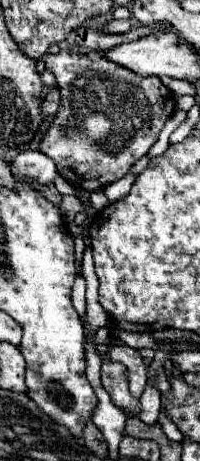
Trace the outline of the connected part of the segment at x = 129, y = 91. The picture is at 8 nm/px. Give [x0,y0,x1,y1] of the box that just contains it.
[41,51,175,191]

